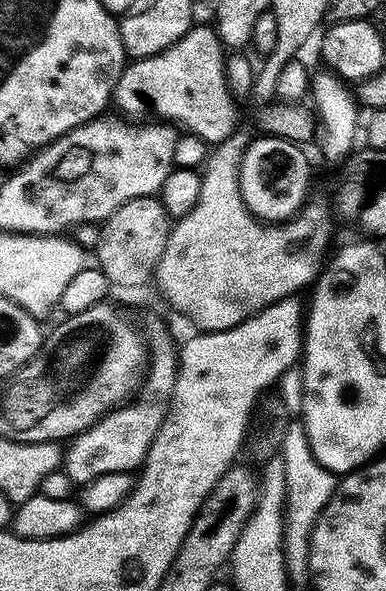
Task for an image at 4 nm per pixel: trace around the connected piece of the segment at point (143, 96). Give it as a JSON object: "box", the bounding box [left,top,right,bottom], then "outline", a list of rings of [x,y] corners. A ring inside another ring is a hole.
{"box":[114,26,240,146],"outline":[[[194,26],[174,46],[154,54],[150,58],[132,60],[125,67],[124,73],[118,78],[114,93],[115,107],[120,107],[129,121],[144,122],[153,112],[155,119],[160,122],[167,122],[185,133],[202,138],[210,146],[222,143],[226,138],[230,138],[238,130],[236,124],[240,120],[240,112],[236,109],[237,97],[227,88],[224,77],[224,60],[226,49],[216,37],[215,27],[200,28]]]}

